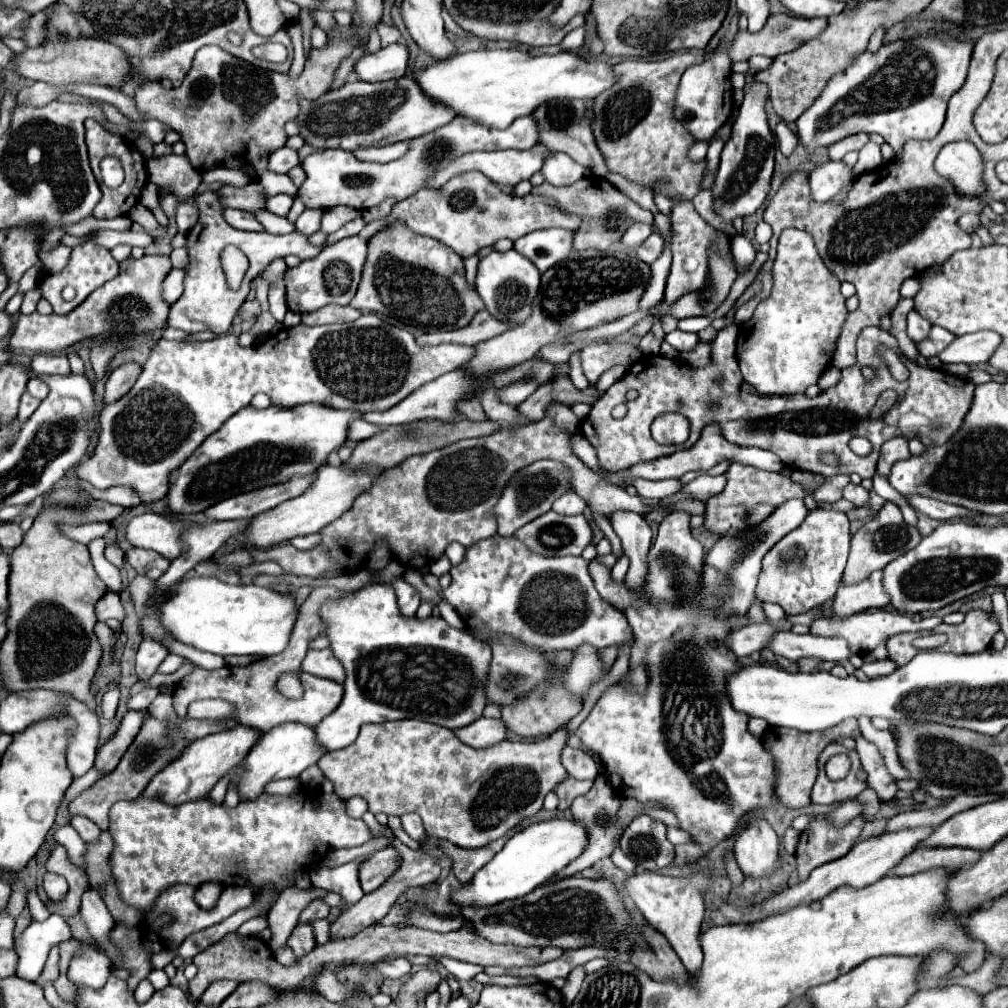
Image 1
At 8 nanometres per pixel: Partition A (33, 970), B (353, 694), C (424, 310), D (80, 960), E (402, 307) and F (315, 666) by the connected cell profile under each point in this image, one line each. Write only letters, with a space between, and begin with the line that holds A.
A
B
C E
D
F

